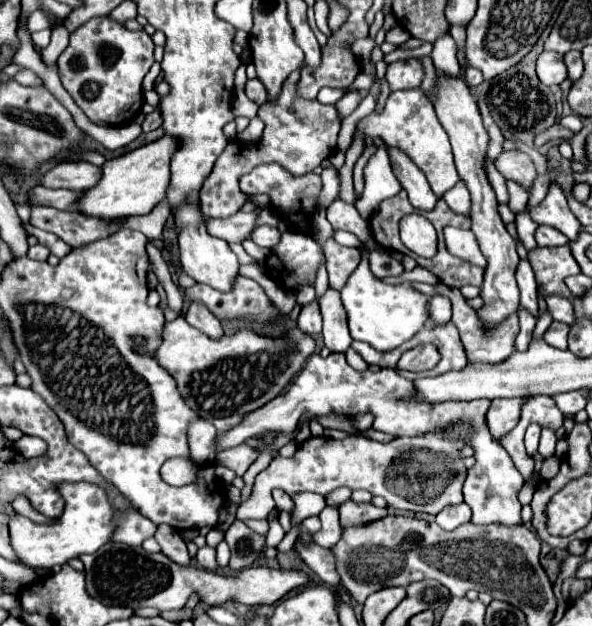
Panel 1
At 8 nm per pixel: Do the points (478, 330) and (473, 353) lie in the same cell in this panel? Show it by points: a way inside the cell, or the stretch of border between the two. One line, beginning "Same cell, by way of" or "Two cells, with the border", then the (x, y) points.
Same cell, by way of (476, 342)

